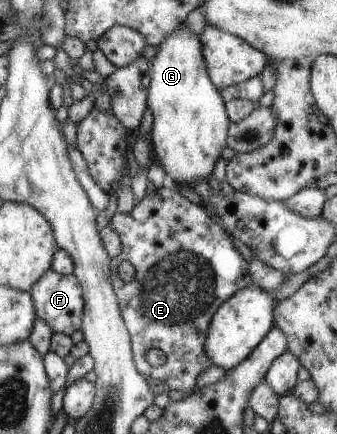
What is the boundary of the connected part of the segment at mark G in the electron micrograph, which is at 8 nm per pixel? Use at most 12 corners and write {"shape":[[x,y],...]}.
{"shape":[[200,36],[156,47],[147,108],[167,183],[208,180],[231,121]]}

